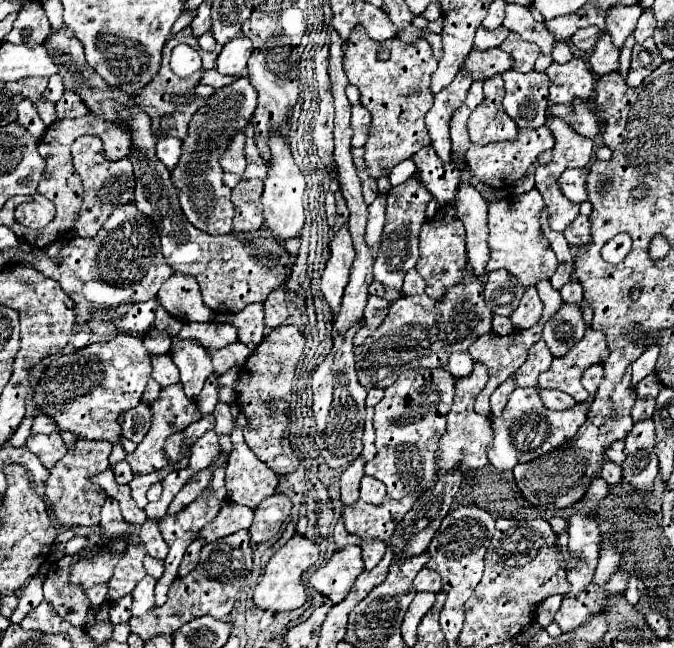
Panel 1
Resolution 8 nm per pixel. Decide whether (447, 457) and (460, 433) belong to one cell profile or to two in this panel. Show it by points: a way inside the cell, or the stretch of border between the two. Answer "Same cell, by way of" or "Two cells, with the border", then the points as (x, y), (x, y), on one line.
Same cell, by way of (456, 445)

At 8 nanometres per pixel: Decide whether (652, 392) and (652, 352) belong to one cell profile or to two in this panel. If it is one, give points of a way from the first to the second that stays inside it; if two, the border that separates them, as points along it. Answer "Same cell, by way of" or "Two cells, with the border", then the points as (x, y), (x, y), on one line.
Two cells, with the border (635, 390), (636, 386), (642, 380), (644, 380), (646, 376), (655, 373)

